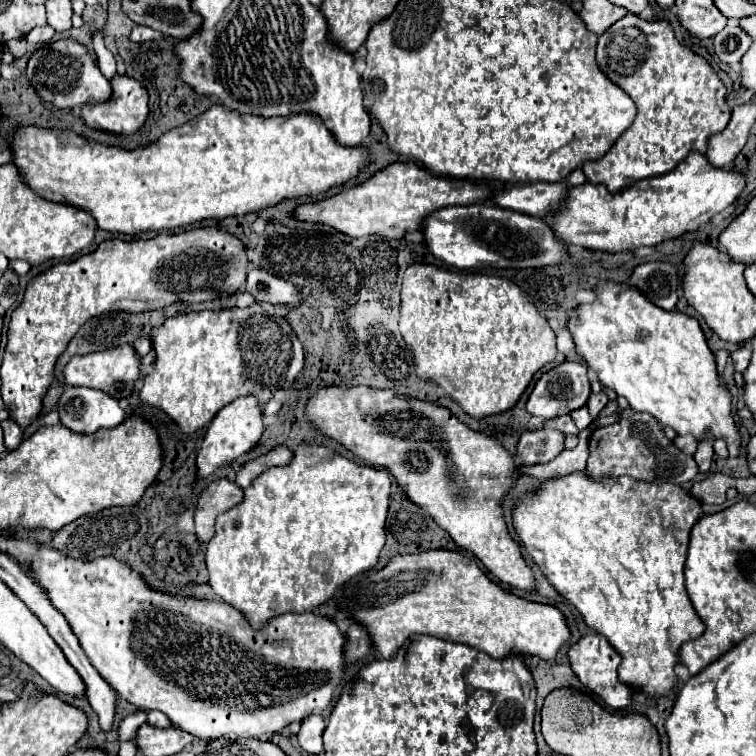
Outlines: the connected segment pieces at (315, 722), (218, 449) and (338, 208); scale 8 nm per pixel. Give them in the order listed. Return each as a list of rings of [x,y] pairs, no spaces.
[[[309,715],[307,719],[301,721],[301,729],[297,733],[299,745],[303,751],[307,751],[309,755],[321,755],[323,753],[323,743],[321,743],[321,735],[325,729],[325,721],[321,715]]]
[[[239,397],[237,401],[225,405],[211,421],[203,439],[203,447],[197,453],[197,477],[205,479],[215,473],[221,465],[227,465],[249,449],[253,449],[259,443],[263,431],[263,407],[255,397]]]
[[[391,163],[385,169],[371,175],[367,181],[345,189],[329,199],[299,205],[293,211],[293,217],[309,223],[323,223],[331,229],[351,235],[351,237],[367,237],[379,235],[385,239],[399,239],[409,231],[419,231],[423,227],[423,219],[435,209],[449,205],[471,205],[477,201],[489,201],[491,193],[483,185],[475,185],[465,179],[449,179],[439,177],[417,163]]]

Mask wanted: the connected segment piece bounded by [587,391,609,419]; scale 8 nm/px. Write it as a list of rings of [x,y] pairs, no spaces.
[[[601,391],[601,393],[597,393],[597,395],[591,395],[591,397],[589,397],[587,409],[589,409],[589,413],[593,415],[593,419],[597,419],[599,411],[607,405],[607,401],[609,401],[609,397],[605,395],[605,391]]]

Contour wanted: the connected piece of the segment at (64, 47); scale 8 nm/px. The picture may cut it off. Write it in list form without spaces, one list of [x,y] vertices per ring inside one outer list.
[[[59,39],[33,51],[27,61],[27,79],[45,103],[65,111],[87,103],[103,103],[111,97],[111,83],[99,71],[95,55],[73,39]]]

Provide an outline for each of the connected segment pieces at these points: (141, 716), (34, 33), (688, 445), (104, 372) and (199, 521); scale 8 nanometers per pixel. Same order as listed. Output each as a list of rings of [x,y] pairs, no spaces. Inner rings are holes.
[[[143,710],[124,718],[118,729],[119,740],[128,741],[133,739],[137,729],[146,721],[147,711]]]
[[[49,25],[37,26],[32,29],[28,35],[26,35],[27,42],[39,43],[44,42],[44,44],[49,43],[54,34],[54,29]]]
[[[679,435],[675,441],[673,441],[683,453],[689,453],[689,455],[695,455],[695,451],[697,451],[697,439],[693,437],[693,435]],[[695,445],[695,447],[693,447]]]
[[[119,345],[101,353],[89,353],[83,357],[73,357],[69,365],[65,367],[65,381],[67,385],[79,385],[79,387],[91,387],[109,393],[115,399],[125,399],[131,395],[135,381],[139,379],[139,367],[141,357],[133,349],[133,345]]]
[[[227,479],[211,481],[199,495],[195,505],[195,533],[197,539],[207,543],[215,535],[217,515],[229,511],[243,501],[243,489]]]

